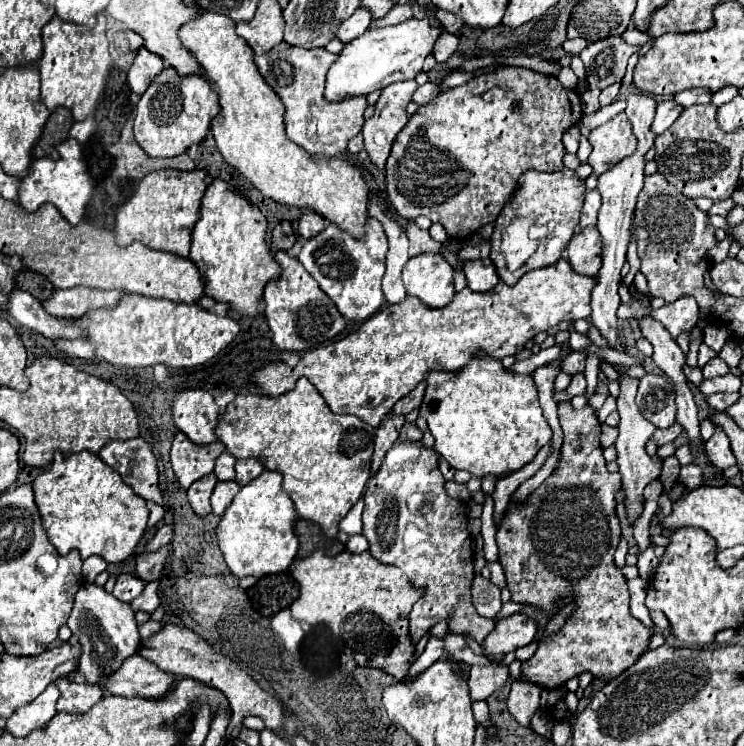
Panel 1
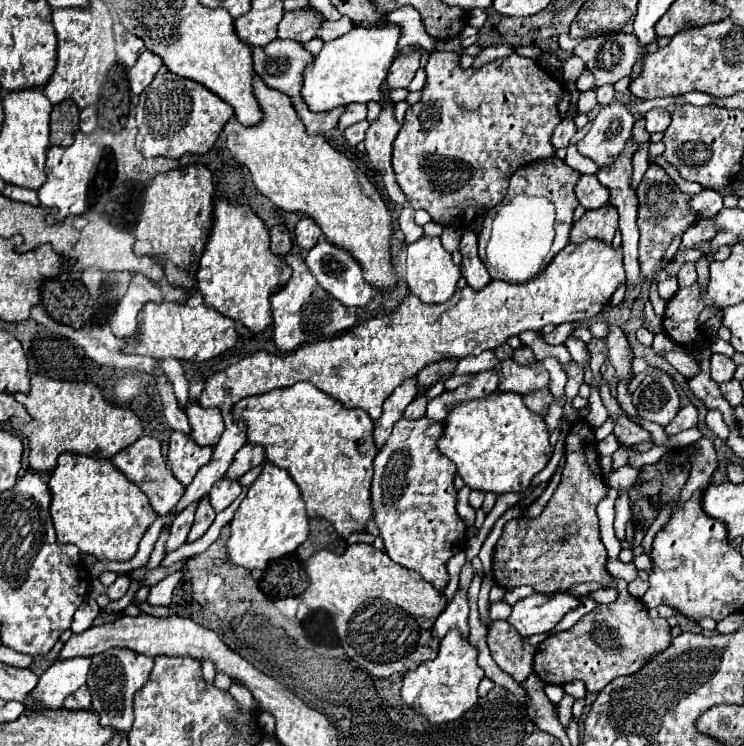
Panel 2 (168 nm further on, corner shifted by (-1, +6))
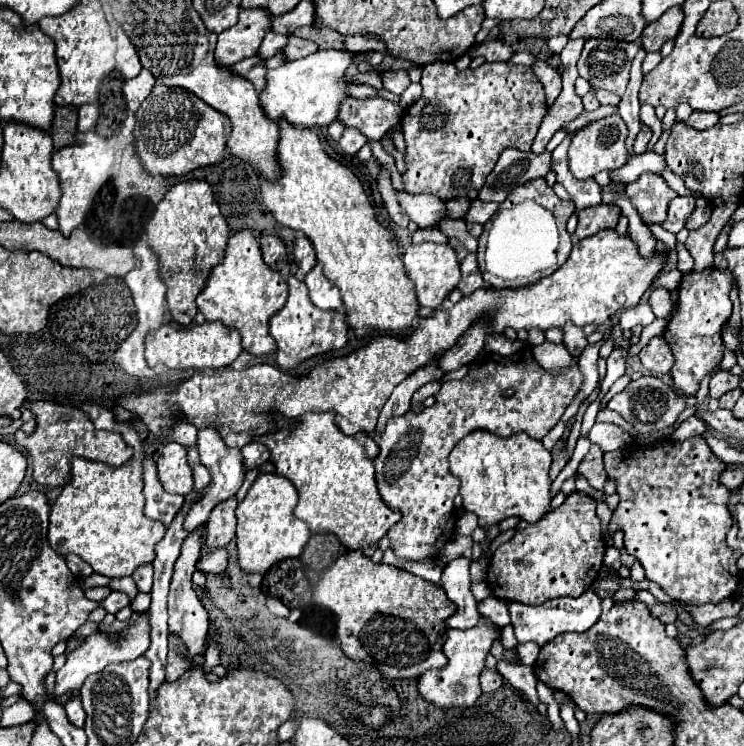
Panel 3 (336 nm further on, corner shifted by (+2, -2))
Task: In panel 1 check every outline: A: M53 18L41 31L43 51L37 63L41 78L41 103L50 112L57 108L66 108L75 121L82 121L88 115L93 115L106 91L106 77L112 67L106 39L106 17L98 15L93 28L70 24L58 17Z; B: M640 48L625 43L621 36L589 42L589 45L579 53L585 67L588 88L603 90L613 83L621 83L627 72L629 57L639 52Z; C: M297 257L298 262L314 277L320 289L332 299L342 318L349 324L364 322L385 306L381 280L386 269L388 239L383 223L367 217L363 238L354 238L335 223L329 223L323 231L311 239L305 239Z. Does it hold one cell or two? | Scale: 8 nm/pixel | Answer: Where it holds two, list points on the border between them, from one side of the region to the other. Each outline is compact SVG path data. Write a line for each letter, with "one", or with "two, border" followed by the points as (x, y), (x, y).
A: one
B: one
C: one

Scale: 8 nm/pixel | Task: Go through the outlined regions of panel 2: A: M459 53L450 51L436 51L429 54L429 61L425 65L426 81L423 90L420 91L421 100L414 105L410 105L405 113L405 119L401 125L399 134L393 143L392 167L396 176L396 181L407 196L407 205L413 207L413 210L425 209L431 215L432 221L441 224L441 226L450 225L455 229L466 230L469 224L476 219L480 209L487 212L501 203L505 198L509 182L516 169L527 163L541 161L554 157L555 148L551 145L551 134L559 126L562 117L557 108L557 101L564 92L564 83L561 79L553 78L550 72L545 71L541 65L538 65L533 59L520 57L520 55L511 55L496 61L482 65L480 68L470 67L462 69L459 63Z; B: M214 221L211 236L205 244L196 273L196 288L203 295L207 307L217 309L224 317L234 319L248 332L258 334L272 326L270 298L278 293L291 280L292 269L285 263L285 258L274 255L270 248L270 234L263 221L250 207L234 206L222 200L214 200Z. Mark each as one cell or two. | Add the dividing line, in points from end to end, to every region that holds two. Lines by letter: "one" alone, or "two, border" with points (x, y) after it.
A: one
B: one

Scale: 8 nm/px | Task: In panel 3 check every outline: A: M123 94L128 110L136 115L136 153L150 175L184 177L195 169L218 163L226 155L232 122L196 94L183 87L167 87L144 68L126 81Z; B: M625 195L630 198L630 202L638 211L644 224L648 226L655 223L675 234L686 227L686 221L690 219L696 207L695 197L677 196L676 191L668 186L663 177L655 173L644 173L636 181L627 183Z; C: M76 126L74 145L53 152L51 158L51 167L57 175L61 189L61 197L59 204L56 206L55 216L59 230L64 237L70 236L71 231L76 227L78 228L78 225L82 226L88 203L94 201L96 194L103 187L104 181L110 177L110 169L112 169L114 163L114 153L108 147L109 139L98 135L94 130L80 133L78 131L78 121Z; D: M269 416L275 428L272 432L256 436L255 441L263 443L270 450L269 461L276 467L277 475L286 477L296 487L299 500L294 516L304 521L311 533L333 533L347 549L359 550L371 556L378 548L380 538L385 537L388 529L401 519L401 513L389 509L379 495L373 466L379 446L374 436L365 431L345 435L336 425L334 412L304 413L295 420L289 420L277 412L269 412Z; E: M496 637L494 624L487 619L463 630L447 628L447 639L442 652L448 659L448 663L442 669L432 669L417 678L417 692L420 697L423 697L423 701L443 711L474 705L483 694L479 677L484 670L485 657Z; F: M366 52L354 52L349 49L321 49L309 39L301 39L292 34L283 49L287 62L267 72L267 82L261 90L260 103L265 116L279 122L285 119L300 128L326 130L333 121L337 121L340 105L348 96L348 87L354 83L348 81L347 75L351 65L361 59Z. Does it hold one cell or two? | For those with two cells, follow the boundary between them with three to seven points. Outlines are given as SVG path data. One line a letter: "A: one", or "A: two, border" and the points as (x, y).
A: two, border (156, 80), (146, 96), (135, 112)
B: two, border (677, 196), (668, 204), (667, 216), (661, 225)
C: one
D: one
E: one
F: two, border (318, 50), (302, 57), (287, 62)

